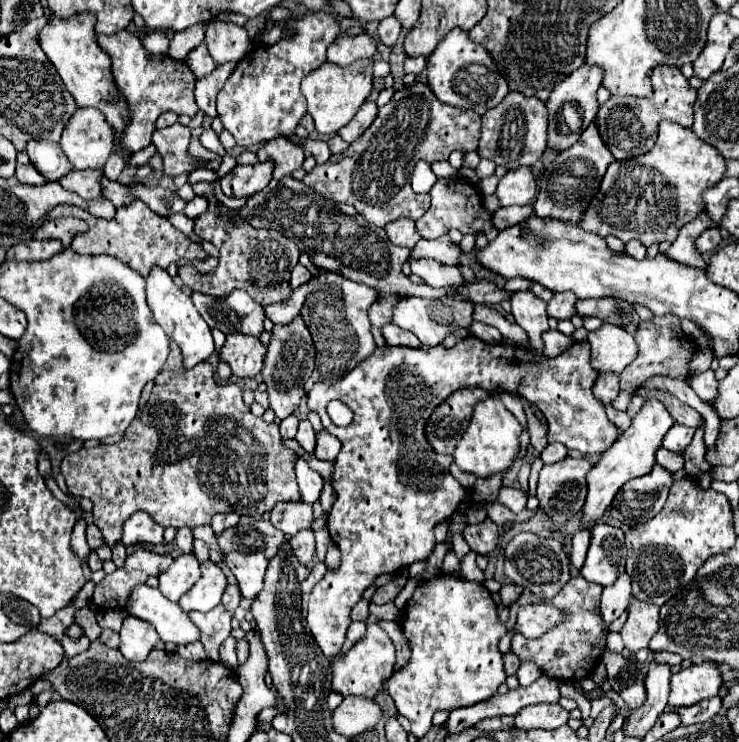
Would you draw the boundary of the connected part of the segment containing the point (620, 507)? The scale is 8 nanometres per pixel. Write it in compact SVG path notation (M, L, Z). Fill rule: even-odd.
M656 465L648 475L622 485L610 505L610 515L628 527L646 523L650 517L662 511L670 483L672 473Z

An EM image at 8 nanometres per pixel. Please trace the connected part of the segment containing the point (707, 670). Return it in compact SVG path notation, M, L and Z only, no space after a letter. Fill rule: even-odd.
M704 661L700 665L690 665L688 669L678 671L670 679L670 701L672 709L688 707L702 699L718 695L722 685L722 673L716 663Z

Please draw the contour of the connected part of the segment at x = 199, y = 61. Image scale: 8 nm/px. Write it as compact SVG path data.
M202 41L196 49L192 49L186 57L186 63L188 67L198 75L198 77L204 77L208 73L214 71L216 63L214 59L210 59L210 53L208 53L208 47L206 47L206 41Z

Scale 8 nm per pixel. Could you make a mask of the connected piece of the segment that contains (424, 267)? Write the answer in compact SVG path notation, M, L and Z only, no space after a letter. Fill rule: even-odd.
M418 259L410 263L410 267L412 267L412 273L422 277L424 283L428 283L430 287L460 289L466 285L466 279L462 277L458 265L444 265L432 259Z

